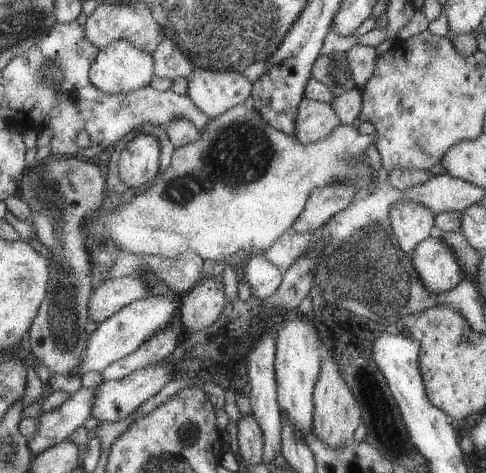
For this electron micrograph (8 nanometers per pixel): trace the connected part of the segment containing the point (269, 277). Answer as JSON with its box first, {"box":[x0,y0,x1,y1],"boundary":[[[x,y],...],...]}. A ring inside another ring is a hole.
{"box":[245,255,287,302],"boundary":[[[258,255],[249,260],[245,268],[245,276],[251,285],[252,295],[264,302],[274,295],[282,283],[287,268],[279,269],[268,263],[264,255]]]}

